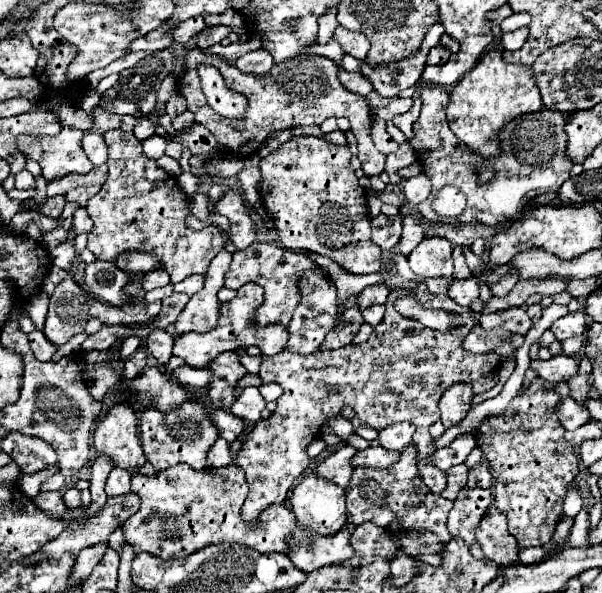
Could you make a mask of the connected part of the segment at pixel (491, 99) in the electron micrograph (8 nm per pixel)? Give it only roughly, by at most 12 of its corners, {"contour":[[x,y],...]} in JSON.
{"contour":[[499,49],[451,89],[451,131],[483,157],[543,107],[535,73]]}

